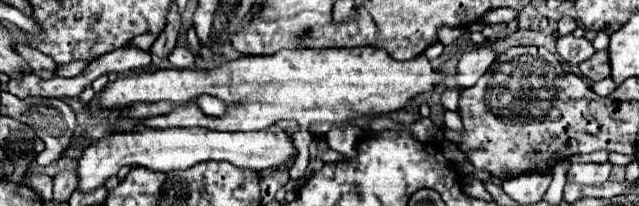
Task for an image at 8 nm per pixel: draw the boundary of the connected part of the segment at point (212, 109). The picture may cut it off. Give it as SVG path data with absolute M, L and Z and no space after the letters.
M201 94L199 98L195 98L193 104L197 104L201 108L201 112L207 114L207 116L223 116L229 108L223 100L219 100L215 96L209 96L209 94Z

